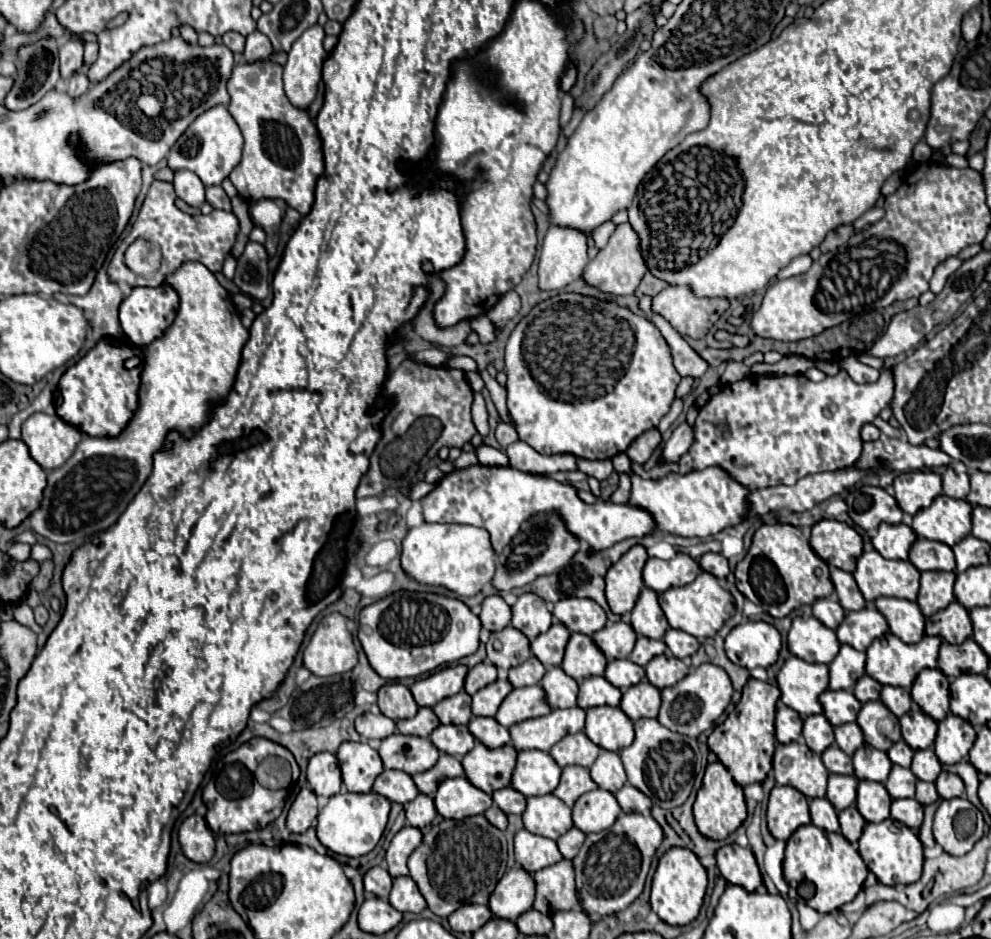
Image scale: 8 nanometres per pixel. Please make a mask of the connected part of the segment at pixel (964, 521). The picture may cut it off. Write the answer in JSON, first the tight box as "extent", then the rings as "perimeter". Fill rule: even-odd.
{"extent":[912,496,972,546],"perimeter":[[[938,496],[926,510],[918,510],[912,530],[928,540],[954,546],[970,534],[972,506],[966,500]]]}

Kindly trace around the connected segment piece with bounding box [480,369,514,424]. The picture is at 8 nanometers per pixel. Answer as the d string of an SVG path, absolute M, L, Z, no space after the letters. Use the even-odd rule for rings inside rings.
M486 369L481 370L480 375L484 382L486 382L486 388L490 390L492 402L494 402L494 406L496 406L500 418L502 418L506 424L514 424L514 420L512 420L512 416L510 416L510 412L508 412L508 408L506 408L506 402L504 402L504 394L506 394L506 390L504 390L494 378L490 378Z

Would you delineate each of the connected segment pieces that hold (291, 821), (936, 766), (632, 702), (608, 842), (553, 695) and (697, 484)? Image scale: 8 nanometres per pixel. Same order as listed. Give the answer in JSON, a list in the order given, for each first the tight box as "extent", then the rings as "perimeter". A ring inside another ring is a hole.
[{"extent":[288,786,318,832],"perimeter":[[[308,786],[300,790],[296,800],[288,812],[288,830],[290,832],[306,832],[318,815],[317,797]]]},{"extent":[910,748,942,782],"perimeter":[[[926,748],[926,750],[916,750],[914,752],[914,760],[912,760],[910,770],[914,772],[914,776],[918,780],[934,782],[938,778],[938,774],[942,772],[942,764],[940,764],[938,756],[934,754],[934,750]]]},{"extent":[620,680,660,720],"perimeter":[[[642,680],[636,686],[630,686],[628,690],[624,690],[620,708],[632,720],[656,718],[660,710],[660,690],[652,686],[648,680]]]},{"extent":[572,812,662,916],"perimeter":[[[622,812],[610,830],[588,834],[580,852],[572,860],[582,910],[590,916],[608,916],[628,908],[642,894],[646,874],[662,840],[662,826],[652,816],[642,816],[638,812]]]},{"extent":[542,666,578,708],"perimeter":[[[560,666],[550,668],[542,678],[542,688],[548,694],[548,702],[552,708],[570,708],[576,706],[578,684],[570,678]]]},{"extent":[612,452,752,536],"perimeter":[[[622,452],[612,458],[614,470],[618,474],[628,474],[632,480],[632,496],[630,504],[646,508],[656,522],[656,528],[662,532],[678,534],[678,536],[714,536],[722,532],[728,526],[740,524],[748,516],[748,502],[746,498],[752,494],[752,490],[744,484],[740,484],[736,478],[732,478],[726,470],[718,466],[710,466],[704,470],[694,470],[688,474],[680,472],[668,472],[660,480],[642,478],[632,470],[630,458]]]}]

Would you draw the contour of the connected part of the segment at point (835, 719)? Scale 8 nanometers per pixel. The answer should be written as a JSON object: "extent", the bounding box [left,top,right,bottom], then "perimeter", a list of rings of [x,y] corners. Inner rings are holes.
{"extent":[820,690,862,726],"perimeter":[[[826,690],[820,694],[820,704],[824,708],[824,716],[832,726],[840,726],[846,722],[856,722],[856,716],[862,704],[854,698],[850,690]]]}

